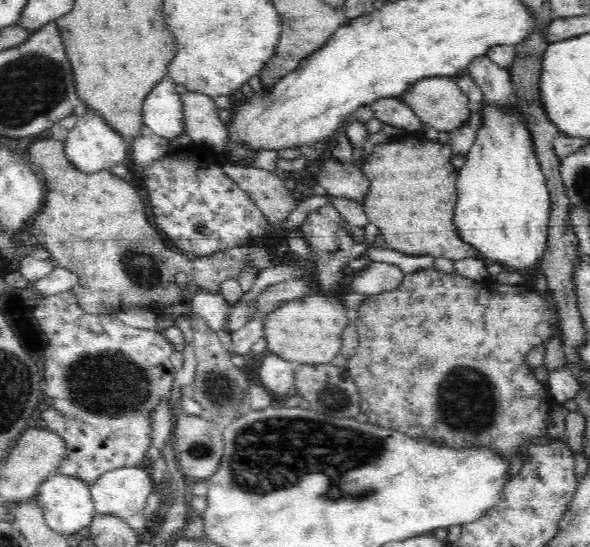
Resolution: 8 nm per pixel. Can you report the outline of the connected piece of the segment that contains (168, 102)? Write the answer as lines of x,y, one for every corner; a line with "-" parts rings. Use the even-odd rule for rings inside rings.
171,78
165,80
157,82
145,96
142,121
146,131
171,141
185,133
185,123
181,95
175,91
176,84
171,84

